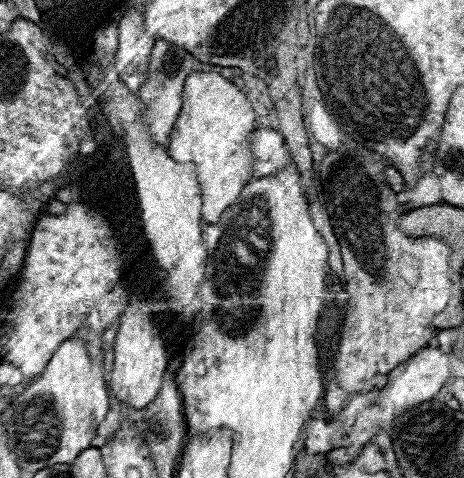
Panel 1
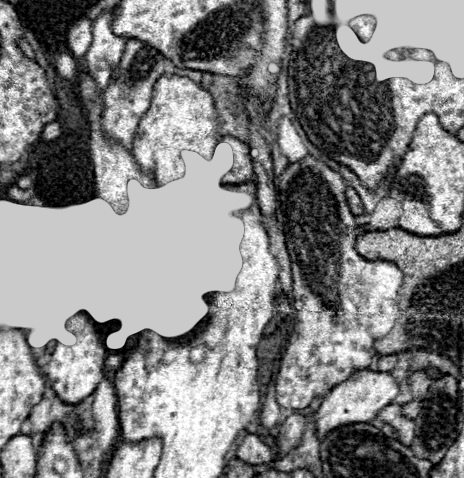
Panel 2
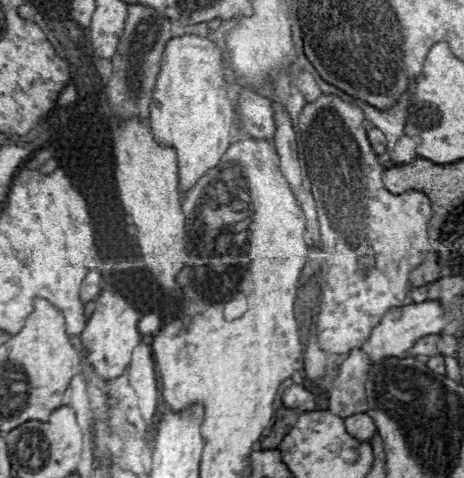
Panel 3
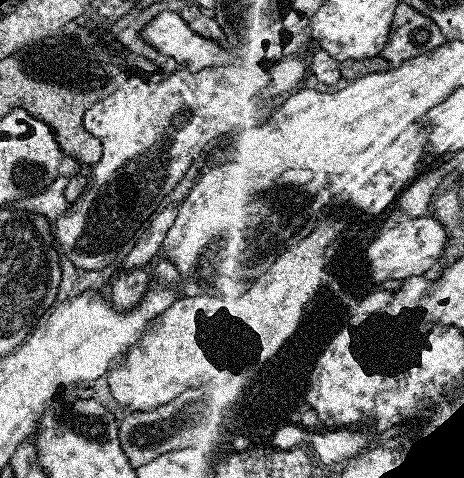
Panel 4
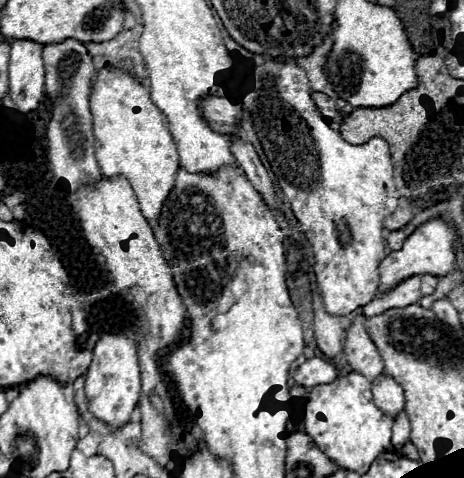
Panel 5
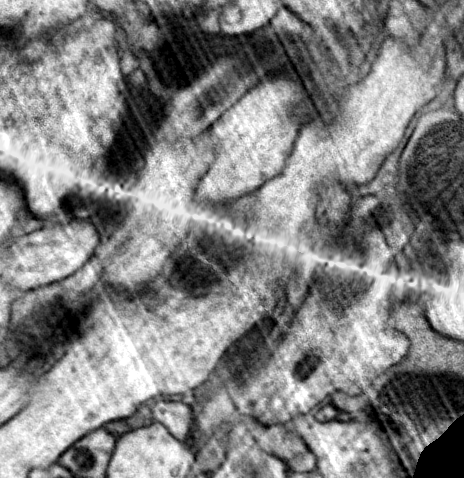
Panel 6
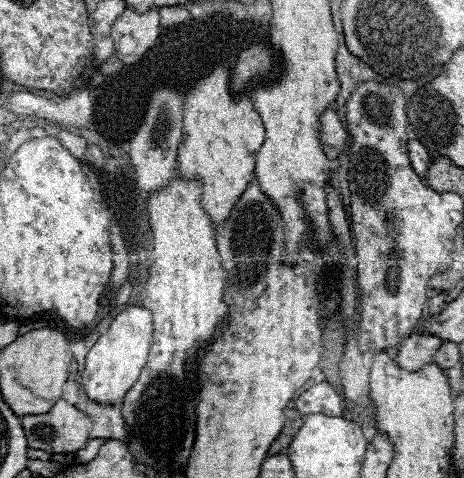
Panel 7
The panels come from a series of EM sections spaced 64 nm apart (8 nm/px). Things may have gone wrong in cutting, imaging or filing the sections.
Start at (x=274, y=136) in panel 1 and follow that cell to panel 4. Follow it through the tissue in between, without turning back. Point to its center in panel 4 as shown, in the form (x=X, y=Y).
(x=130, y=286)

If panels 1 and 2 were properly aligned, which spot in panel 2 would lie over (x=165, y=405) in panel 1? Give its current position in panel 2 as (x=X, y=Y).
(x=101, y=400)

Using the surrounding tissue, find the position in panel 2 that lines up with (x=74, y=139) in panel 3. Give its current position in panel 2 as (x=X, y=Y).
(x=56, y=171)

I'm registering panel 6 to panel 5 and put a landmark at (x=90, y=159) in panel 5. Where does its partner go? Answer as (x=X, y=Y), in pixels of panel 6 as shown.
(x=218, y=108)

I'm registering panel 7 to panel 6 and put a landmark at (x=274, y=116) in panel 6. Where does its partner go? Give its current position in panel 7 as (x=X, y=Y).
(x=223, y=98)

